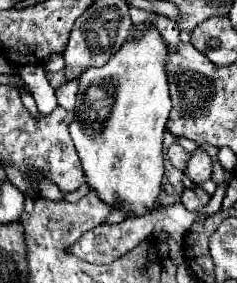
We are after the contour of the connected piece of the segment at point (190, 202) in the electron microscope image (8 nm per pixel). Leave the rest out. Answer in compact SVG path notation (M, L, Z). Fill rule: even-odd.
M201 186L185 188L181 194L181 204L191 212L199 212L207 202L209 202L209 194Z

